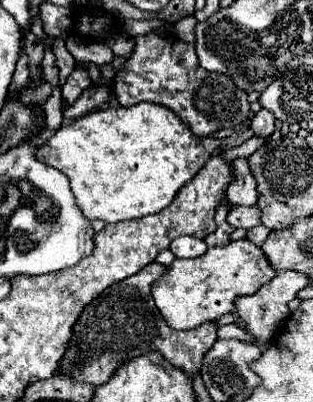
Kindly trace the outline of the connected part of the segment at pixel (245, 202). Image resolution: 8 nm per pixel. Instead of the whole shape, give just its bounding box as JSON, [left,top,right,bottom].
[228,158,258,206]

